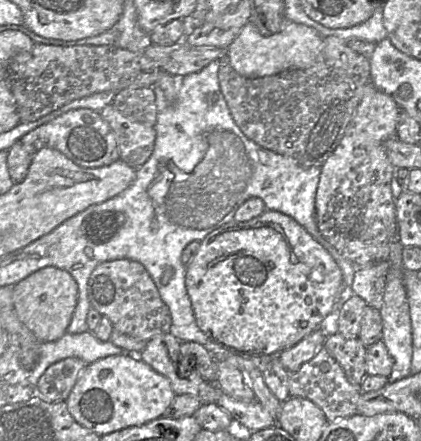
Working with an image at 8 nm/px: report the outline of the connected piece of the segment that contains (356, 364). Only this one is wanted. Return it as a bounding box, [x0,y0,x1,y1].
[323,334,366,385]

